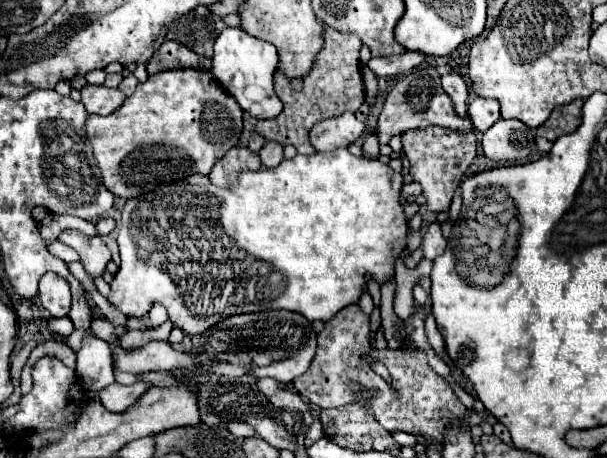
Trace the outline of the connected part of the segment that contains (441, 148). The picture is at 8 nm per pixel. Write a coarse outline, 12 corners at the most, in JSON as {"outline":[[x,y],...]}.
{"outline":[[474,131],[404,133],[428,209],[448,211],[478,149]]}

